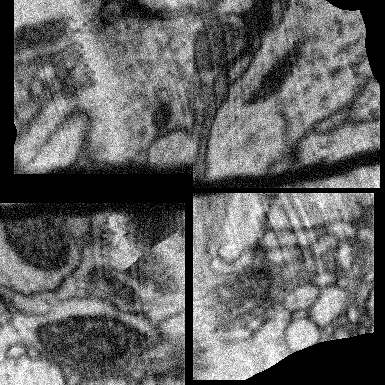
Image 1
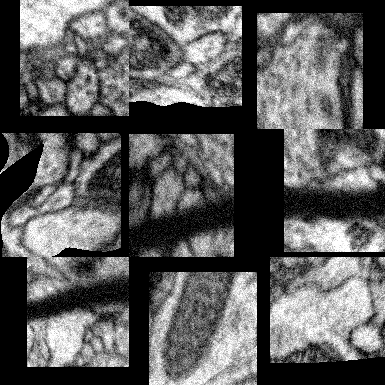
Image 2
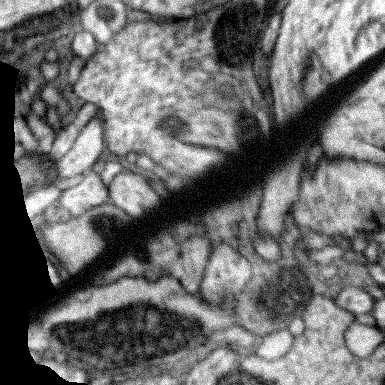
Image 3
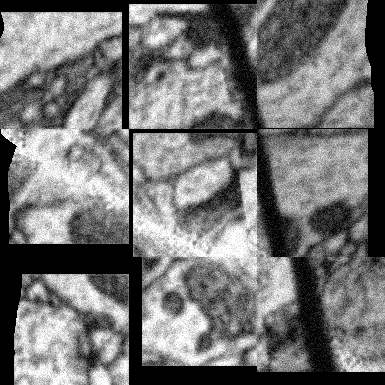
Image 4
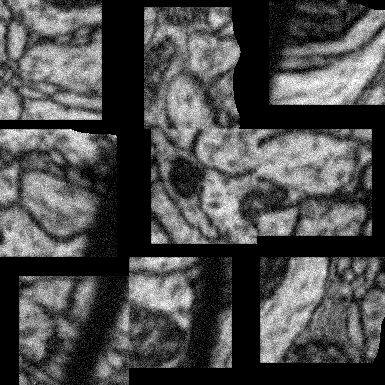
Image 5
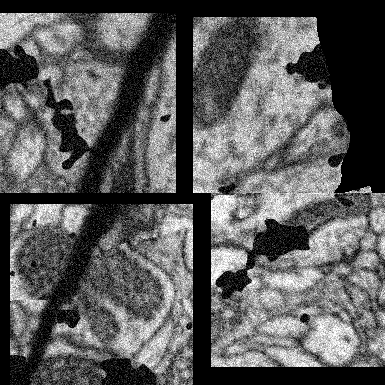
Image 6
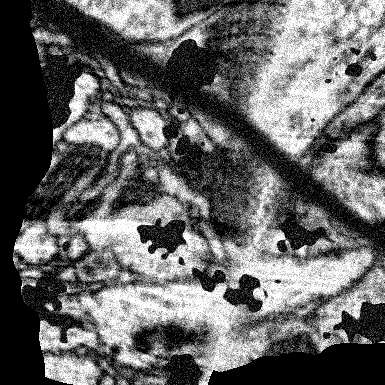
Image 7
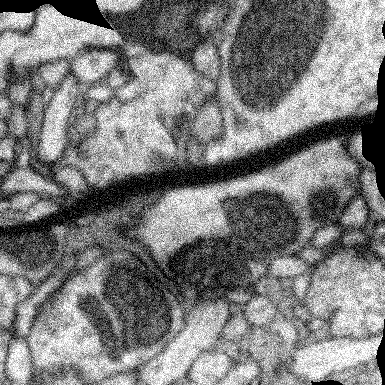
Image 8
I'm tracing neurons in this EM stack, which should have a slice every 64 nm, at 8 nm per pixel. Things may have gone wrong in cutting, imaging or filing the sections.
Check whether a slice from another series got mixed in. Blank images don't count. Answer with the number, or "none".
5

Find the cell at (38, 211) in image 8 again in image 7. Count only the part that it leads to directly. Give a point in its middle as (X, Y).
(105, 133)

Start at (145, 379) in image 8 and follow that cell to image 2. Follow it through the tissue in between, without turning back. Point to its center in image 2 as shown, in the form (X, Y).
(65, 334)

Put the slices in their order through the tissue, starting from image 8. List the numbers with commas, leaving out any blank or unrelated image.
8, 4, 2, 6, 1, 3, 7

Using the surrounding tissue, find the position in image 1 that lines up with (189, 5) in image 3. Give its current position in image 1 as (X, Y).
(185, 1)

